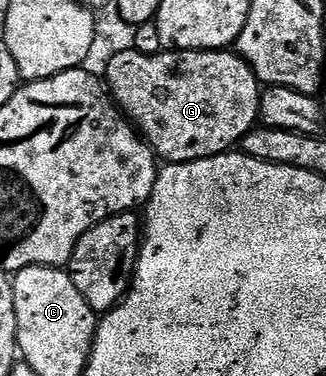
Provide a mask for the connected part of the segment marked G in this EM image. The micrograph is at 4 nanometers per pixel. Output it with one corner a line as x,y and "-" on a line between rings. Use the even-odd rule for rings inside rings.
130,49
113,57
104,81
115,104
167,164
194,162
229,152
259,120
262,84
249,63
231,50
171,50
144,55

